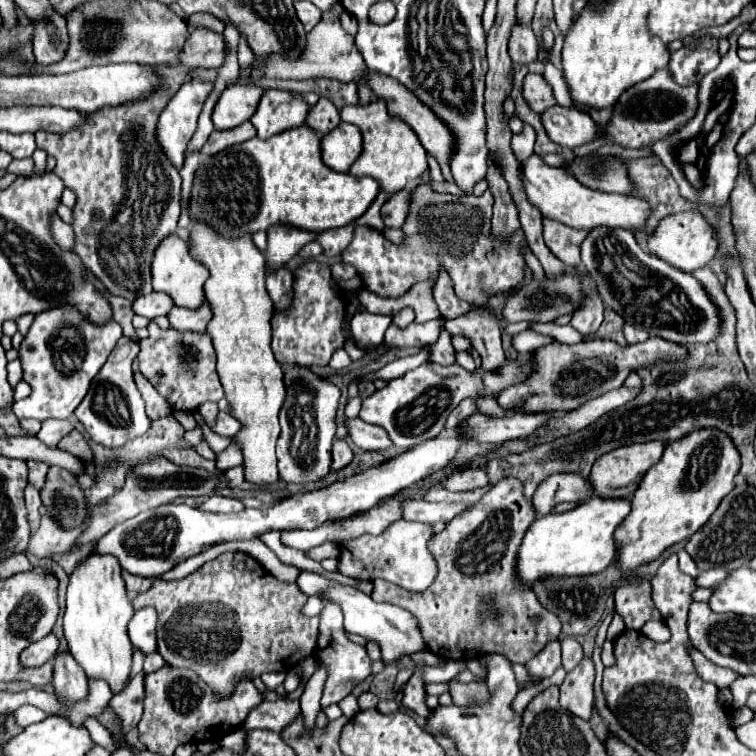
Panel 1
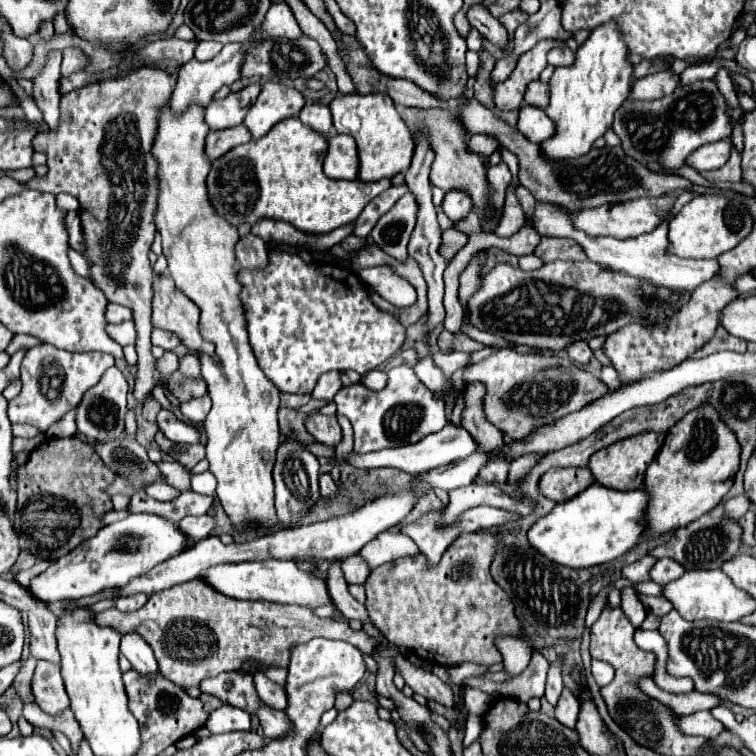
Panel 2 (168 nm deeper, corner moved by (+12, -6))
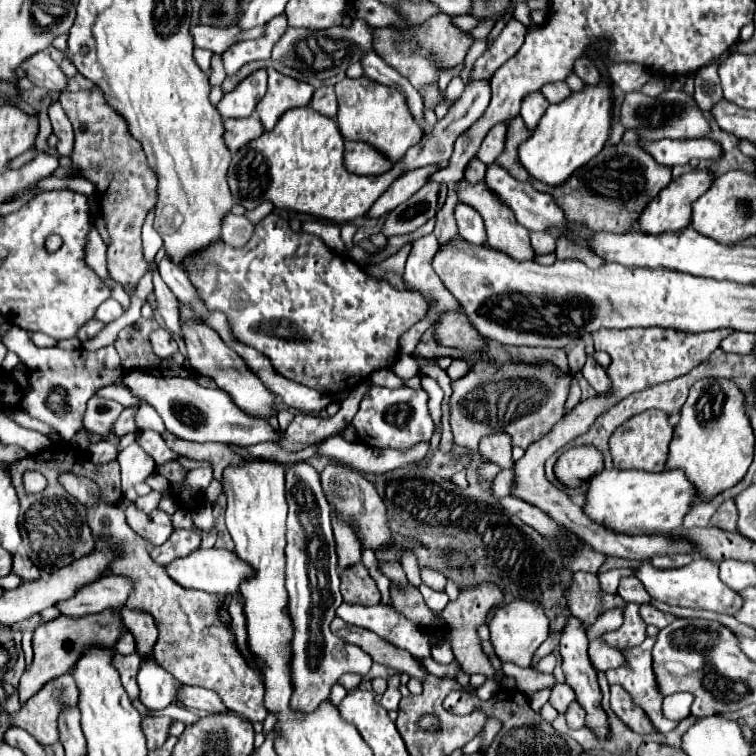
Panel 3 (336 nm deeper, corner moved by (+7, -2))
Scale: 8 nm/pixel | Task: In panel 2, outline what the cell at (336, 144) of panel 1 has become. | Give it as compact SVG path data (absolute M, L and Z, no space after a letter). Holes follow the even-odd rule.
M350 135L328 137L328 151L324 155L324 173L338 179L356 179L358 175L358 153L356 143Z

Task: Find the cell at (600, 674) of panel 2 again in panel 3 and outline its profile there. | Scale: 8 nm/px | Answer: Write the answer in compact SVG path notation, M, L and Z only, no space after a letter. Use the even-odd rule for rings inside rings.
M647 636L641 645L623 649L621 653L625 657L625 663L617 669L610 669L607 679L611 685L619 683L625 691L629 691L633 701L643 707L643 711L659 727L659 731L667 733L680 721L671 721L662 714L663 697L657 691L657 681L651 667L651 647L655 641L656 636Z

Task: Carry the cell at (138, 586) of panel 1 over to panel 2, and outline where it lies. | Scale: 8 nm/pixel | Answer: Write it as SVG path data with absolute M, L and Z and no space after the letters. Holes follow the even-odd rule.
M140 593L140 595L130 595L130 597L118 597L118 599L116 599L116 607L118 607L120 611L136 611L136 609L140 609L146 601L148 601L148 597L146 597L144 593Z

